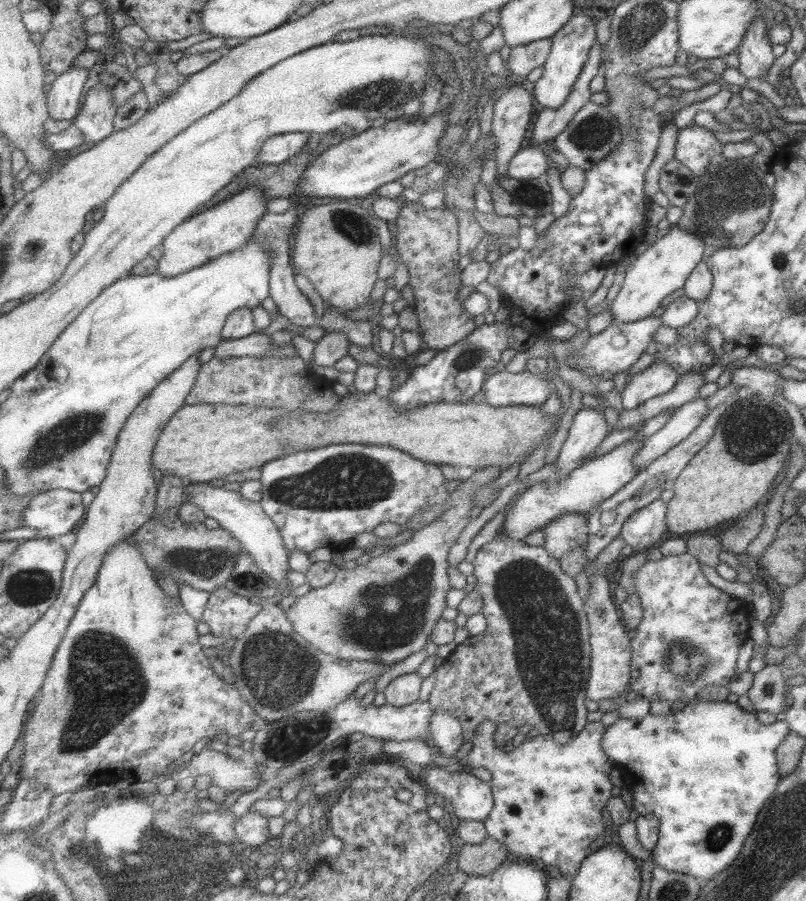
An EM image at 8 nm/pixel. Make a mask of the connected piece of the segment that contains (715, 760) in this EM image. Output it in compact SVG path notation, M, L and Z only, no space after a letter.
M693 699L686 705L676 711L669 712L663 716L653 716L650 712L642 719L618 718L612 725L606 726L601 737L601 750L607 758L614 762L614 766L619 768L623 774L625 786L630 789L633 803L629 810L635 809L640 814L653 813L659 819L658 839L656 846L650 850L651 856L662 868L669 872L678 872L679 874L688 874L693 878L701 878L701 880L711 880L717 874L721 874L741 852L743 840L747 838L747 834L751 832L753 824L757 822L757 812L763 808L765 801L776 790L777 783L780 779L778 766L775 758L775 749L781 745L781 740L789 735L789 725L783 721L772 721L771 723L761 723L757 721L757 712L745 711L737 705L736 702L709 702L704 699Z

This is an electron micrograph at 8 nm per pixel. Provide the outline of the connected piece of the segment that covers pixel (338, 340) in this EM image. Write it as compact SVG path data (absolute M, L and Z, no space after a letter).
M329 331L315 342L313 360L315 366L336 366L336 362L349 355L348 336L343 332Z

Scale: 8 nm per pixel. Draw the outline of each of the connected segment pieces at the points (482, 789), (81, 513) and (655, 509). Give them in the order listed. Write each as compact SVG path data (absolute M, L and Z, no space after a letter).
M440 762L425 770L424 781L428 785L427 791L443 796L460 820L484 822L492 809L489 783L471 775L467 769L446 772Z
M69 489L43 491L32 500L32 504L25 510L26 524L24 526L36 529L37 537L59 540L64 534L77 530L87 513L88 508L85 508L85 504L83 504L81 493Z
M659 498L633 511L633 514L622 522L618 536L624 540L624 544L632 548L634 554L659 546L662 542L661 536L667 530L666 502Z

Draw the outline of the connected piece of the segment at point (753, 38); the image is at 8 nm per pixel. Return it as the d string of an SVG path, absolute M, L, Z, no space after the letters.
M763 16L752 18L738 48L737 70L746 78L764 80L772 62L771 42L765 32Z

